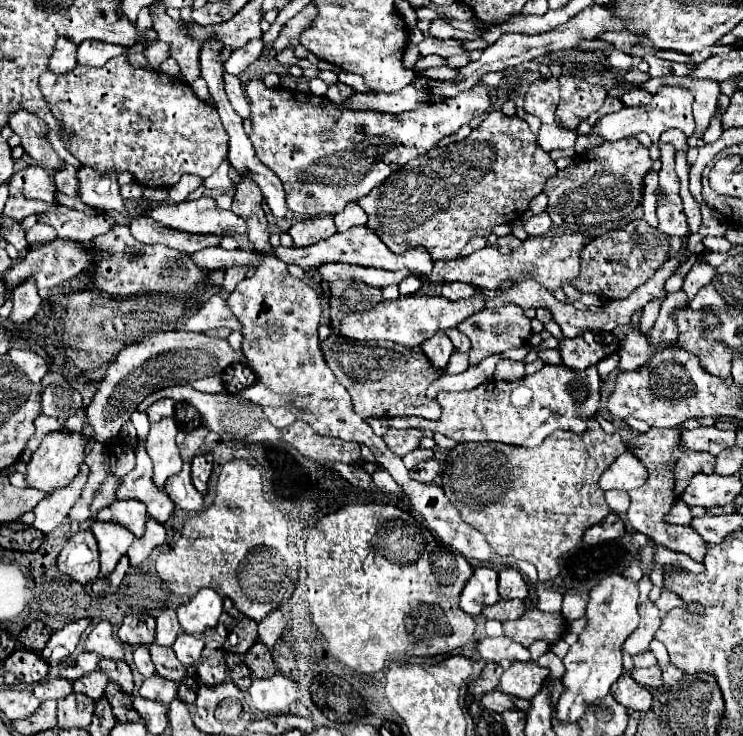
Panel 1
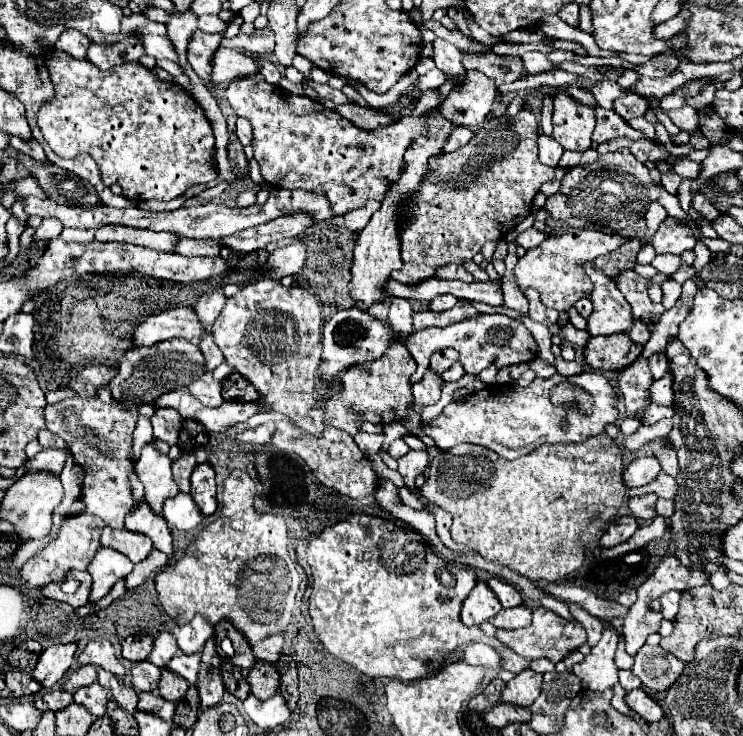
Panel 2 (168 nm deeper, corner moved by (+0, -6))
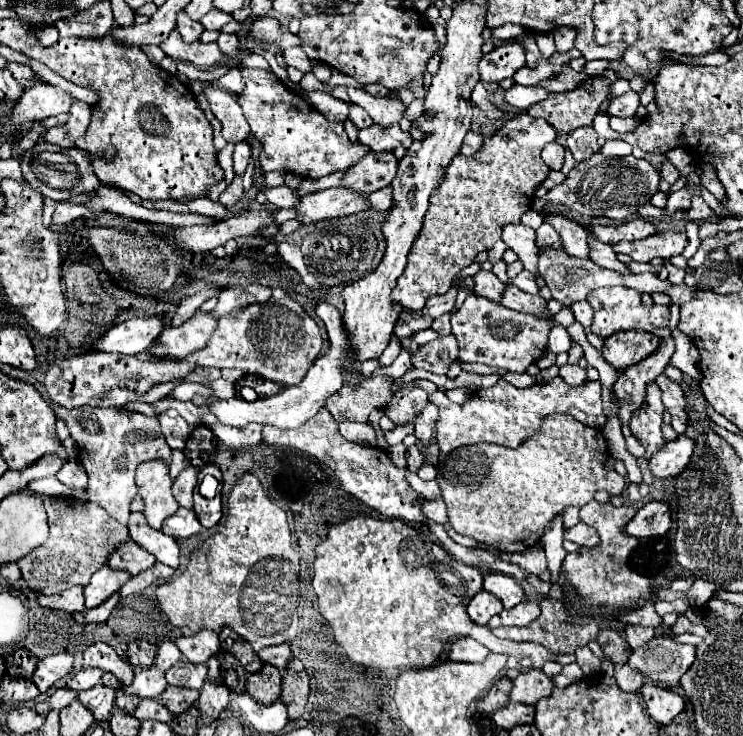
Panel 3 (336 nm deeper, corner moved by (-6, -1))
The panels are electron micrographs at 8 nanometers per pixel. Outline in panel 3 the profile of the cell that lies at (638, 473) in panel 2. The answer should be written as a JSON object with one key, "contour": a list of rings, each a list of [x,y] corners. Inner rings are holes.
{"contour":[[[677,437],[673,441],[667,441],[649,461],[647,467],[655,479],[665,477],[677,477],[685,465],[689,463],[693,451],[693,439],[689,437]]]}

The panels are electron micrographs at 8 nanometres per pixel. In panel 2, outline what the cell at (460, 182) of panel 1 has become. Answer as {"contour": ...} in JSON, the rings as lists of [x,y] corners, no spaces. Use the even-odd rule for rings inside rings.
{"contour":[[[505,116],[505,124],[501,124],[499,118],[493,118],[487,120],[485,126],[481,126],[481,130],[467,146],[433,160],[431,182],[423,184],[421,192],[409,206],[411,216],[407,218],[405,228],[401,232],[403,268],[393,272],[393,280],[409,286],[429,280],[435,276],[435,270],[439,266],[463,264],[471,260],[485,242],[499,240],[509,230],[513,230],[521,220],[525,220],[525,216],[531,214],[533,200],[541,184],[555,178],[555,168],[545,168],[545,164],[541,164],[537,158],[537,136],[539,136],[537,120]]]}

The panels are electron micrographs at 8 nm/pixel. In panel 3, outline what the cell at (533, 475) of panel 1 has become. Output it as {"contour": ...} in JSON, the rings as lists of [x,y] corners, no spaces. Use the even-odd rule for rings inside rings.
{"contour":[[[553,413],[541,423],[541,431],[525,441],[519,449],[507,449],[501,445],[477,443],[459,447],[447,455],[439,457],[437,477],[441,497],[445,495],[445,505],[449,521],[457,533],[467,535],[479,543],[495,547],[505,553],[521,553],[539,543],[545,525],[567,505],[585,505],[593,499],[595,491],[605,489],[609,495],[621,495],[625,489],[625,477],[615,469],[607,469],[605,461],[609,457],[607,441],[603,433],[595,427],[583,427],[571,415]]]}

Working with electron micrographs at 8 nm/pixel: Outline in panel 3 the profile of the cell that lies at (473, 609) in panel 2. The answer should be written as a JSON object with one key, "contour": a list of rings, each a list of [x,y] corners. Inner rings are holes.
{"contour":[[[479,591],[467,605],[467,613],[477,625],[487,625],[489,619],[493,615],[499,615],[501,611],[503,611],[503,603],[499,603],[499,599],[495,599],[495,595],[487,591]]]}

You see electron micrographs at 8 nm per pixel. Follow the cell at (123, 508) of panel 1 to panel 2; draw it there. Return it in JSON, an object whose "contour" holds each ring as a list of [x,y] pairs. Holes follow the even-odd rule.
{"contour":[[[105,528],[101,536],[101,546],[113,548],[121,554],[125,554],[133,564],[145,560],[149,552],[153,550],[153,544],[145,540],[145,536],[137,536],[137,532],[125,532],[125,530],[111,530]]]}

